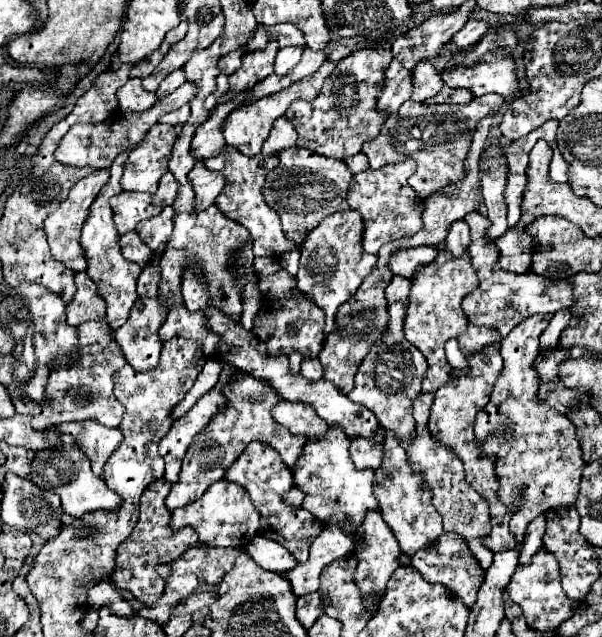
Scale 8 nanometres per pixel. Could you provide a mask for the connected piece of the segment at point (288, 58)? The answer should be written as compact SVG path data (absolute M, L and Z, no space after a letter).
M284 47L278 51L276 55L276 67L274 67L274 73L276 75L286 75L294 69L294 65L300 61L300 55L302 55L302 49L300 47Z

